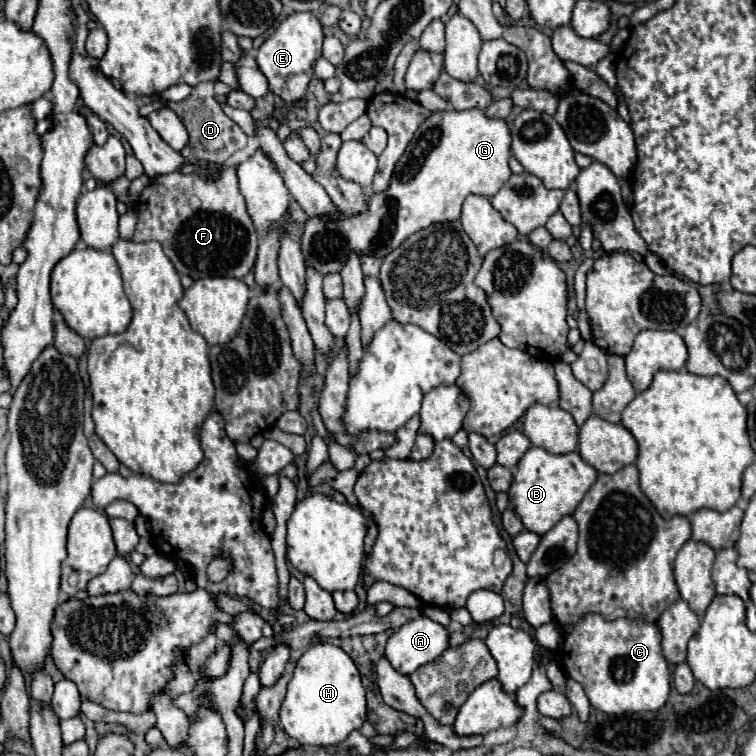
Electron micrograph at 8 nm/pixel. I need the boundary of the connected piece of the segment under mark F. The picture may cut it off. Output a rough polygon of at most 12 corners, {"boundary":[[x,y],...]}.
{"boundary":[[234,168],[140,194],[134,240],[180,274],[244,278],[258,234]]}

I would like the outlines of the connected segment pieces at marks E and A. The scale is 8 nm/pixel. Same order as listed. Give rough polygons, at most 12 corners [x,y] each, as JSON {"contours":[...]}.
{"contours":[[[292,12],[258,48],[270,90],[306,94],[322,56],[322,24]],[[418,616],[396,630],[386,658],[400,674],[436,660],[448,628]]]}

